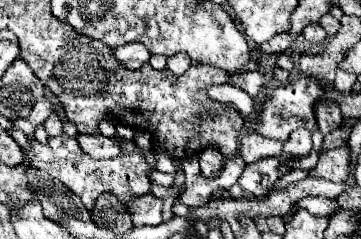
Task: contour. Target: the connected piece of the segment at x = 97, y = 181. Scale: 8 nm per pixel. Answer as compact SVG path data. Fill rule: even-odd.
M135 130L134 138L137 139L138 146L132 154L120 154L120 156L110 158L110 160L94 160L94 158L90 158L88 154L82 152L82 148L78 146L76 138L68 138L68 136L60 134L56 138L48 138L46 146L42 146L36 140L32 140L28 158L30 158L32 166L36 166L40 170L46 170L52 178L60 180L66 188L70 188L74 194L78 194L86 208L92 208L94 200L102 192L114 192L120 198L120 202L126 204L132 196L148 194L151 191L151 182L148 179L150 166L140 156L139 151L141 150L140 148L152 148L151 136L147 132Z

